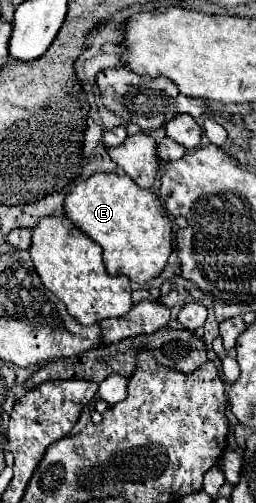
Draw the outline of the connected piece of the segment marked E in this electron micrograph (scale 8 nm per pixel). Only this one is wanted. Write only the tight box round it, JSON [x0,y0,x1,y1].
[63,172,171,284]

